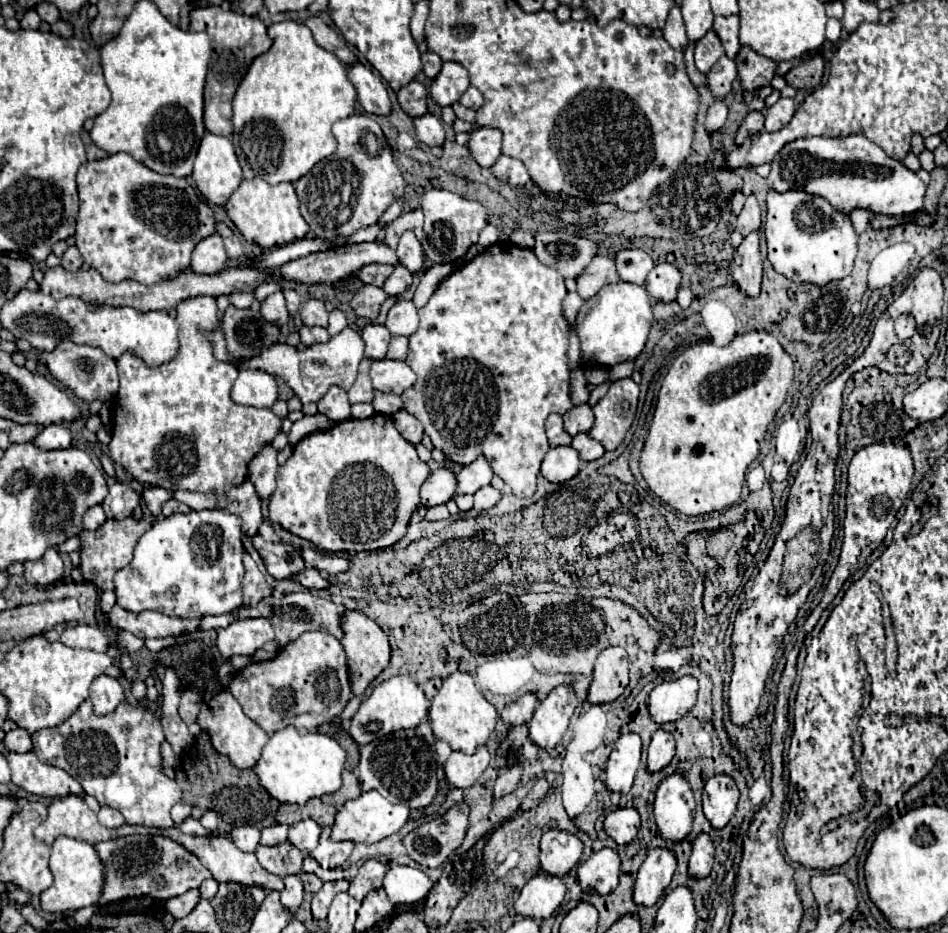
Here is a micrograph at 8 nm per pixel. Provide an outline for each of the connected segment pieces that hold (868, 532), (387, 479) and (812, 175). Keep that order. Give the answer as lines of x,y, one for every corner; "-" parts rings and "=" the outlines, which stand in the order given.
870,445
860,449
848,467
848,493
846,493
846,519
844,519
844,543
838,565
830,577
821,602
807,618
803,628
810,633
821,615
834,601
844,581
860,569
874,549
878,549
888,533
888,527
896,519
898,509
902,507
914,477
912,455
906,447
898,445
=
376,413
368,419
346,419
326,431
306,435
292,457
278,467
278,487
270,497
270,519
290,533
312,541
324,551
374,551
392,547
406,531
412,513
420,505
420,487
430,477
430,467
420,461
412,443
394,427
392,417
=
860,135
836,139
802,137
786,143
774,157
772,171
766,181
770,189
782,193
782,179
790,183
790,189
802,189
812,195
826,197
844,213
854,209
868,209
882,215
910,215
922,209
926,191
926,185
914,171
884,155
880,147

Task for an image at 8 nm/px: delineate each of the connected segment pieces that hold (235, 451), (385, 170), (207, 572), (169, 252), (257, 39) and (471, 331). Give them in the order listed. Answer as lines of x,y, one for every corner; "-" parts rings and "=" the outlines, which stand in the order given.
198,295
180,301
176,319
180,321
180,353
172,363
150,369
128,353
116,361
120,391
114,403
110,457
142,485
216,493
218,509
226,509
230,489
246,481
248,463
280,433
282,417
270,409
232,403
230,385
238,371
216,361
204,337
204,331
220,325
216,297
=
350,115
338,121
332,127
332,133
338,139
336,153
328,163
316,163
312,171
296,183
300,213
310,225
310,231
320,239
350,237
356,231
374,225
392,201
404,193
404,177
374,119
368,115
=
204,509
204,511
190,511
188,515
172,515
172,517
166,517
158,523
152,525
152,529
148,529
138,545
134,547
134,559
124,567
120,569
116,575
114,575
114,585
116,585
116,603
126,609
126,611
132,611
132,613
140,613
140,611
160,611
164,615
170,615
170,617
206,617
206,615
222,615
222,613
230,613
234,611
236,607
242,605
242,579
244,579
244,565
242,565
242,553
244,553
244,547
242,547
242,529
240,529
240,519
236,519
236,515
228,513
228,511
210,511
210,509
=
130,153
108,155
106,159
86,161
78,169
78,195
80,211
76,219
76,247
84,257
84,263
96,269
104,281
120,283
124,279
138,281
142,285
156,285
166,279
178,277
190,269
194,247
216,233
216,217
206,201
202,201
186,179
174,175
160,175
136,161
=
200,7
190,13
190,29
204,31
212,39
212,59
210,71
204,89
204,125
206,131
216,135
230,135
232,133
232,97
246,75
250,63
266,53
272,45
272,39
266,35
266,25
258,17
250,17
236,11
224,11
222,7
=
500,241
500,243
494,243
494,245
486,247
470,263
456,269
448,279
444,279
438,285
438,289
430,297
428,305
418,309
420,327
410,337
410,351
408,351
406,363
416,373
418,379
416,379
414,387
404,391
404,395
402,395
404,409
424,425
424,433
432,439
434,447
440,449
440,451
444,449
442,453
450,461
460,463
460,465
470,465
478,455
484,455
484,457
492,459
492,467
494,467
496,475
500,475
504,479
504,483
518,497
532,497
534,491
536,491
536,477
540,473
540,463
542,463
544,455
550,449
546,433
544,433
544,423
546,423
548,415
550,413
564,415
568,409
574,407
572,399
570,399
570,367
568,367
568,355
566,355
568,339
570,339
570,325
564,319
564,311
562,311
564,297
566,297
564,277
556,269
542,265
532,249
522,249
522,247
514,245
512,241

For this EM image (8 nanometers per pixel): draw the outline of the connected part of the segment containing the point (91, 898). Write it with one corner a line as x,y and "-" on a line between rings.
60,837
52,845
50,853
50,871
54,875
54,883
48,891
40,895
42,909
54,915
64,915
68,911
76,911
88,905
98,903
104,891
104,865
98,857
98,851
92,843
70,839
70,837

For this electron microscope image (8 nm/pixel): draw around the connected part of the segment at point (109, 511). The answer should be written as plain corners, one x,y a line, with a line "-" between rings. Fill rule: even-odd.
108,477
108,487
110,487
110,493
102,501
106,517
108,519
126,519
126,517
130,517
134,507
138,505
138,495
126,483
120,483
120,481
110,479
110,477

